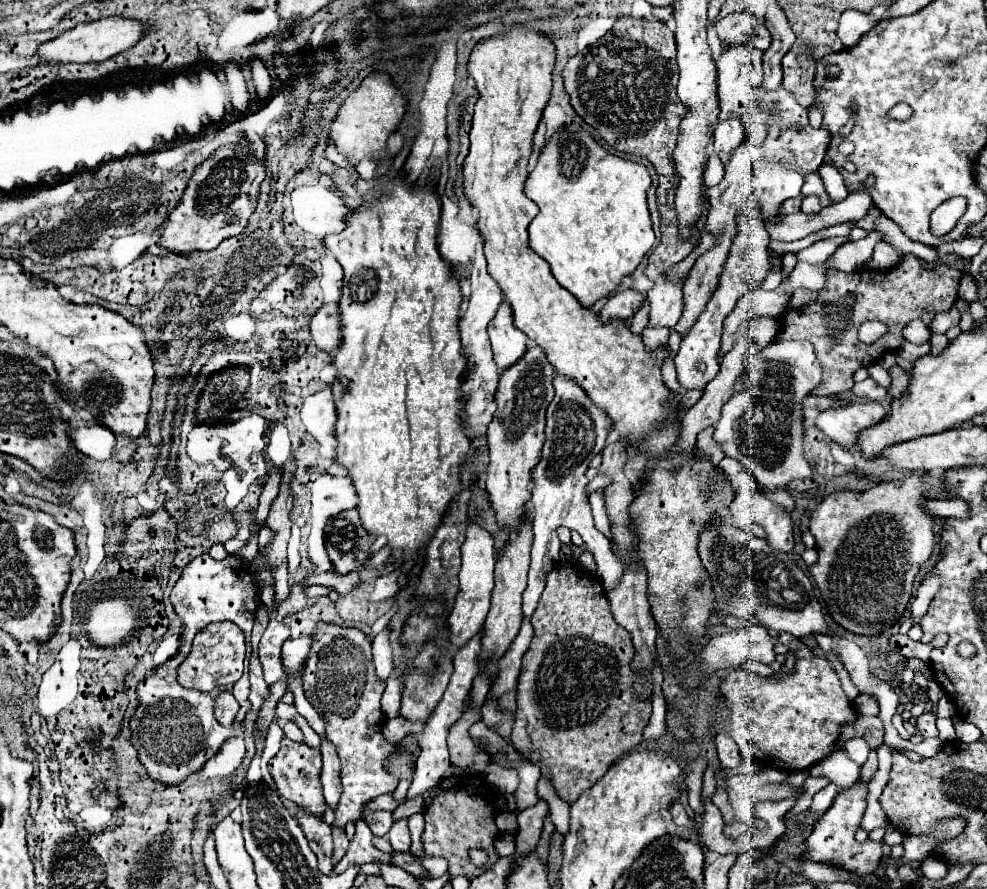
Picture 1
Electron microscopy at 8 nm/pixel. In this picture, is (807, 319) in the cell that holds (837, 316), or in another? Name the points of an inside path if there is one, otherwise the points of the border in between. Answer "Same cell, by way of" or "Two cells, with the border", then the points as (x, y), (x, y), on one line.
Same cell, by way of (820, 323)

